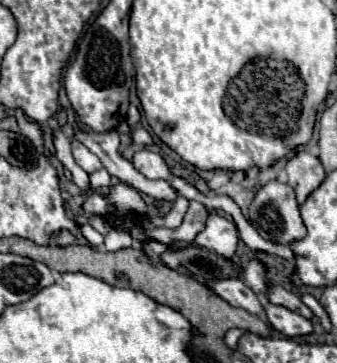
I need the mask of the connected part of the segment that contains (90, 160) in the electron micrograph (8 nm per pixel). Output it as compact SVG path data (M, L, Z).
M72 141L72 153L74 153L74 159L76 163L86 171L86 173L94 173L100 169L100 159L88 151L84 145L80 145L78 141Z

